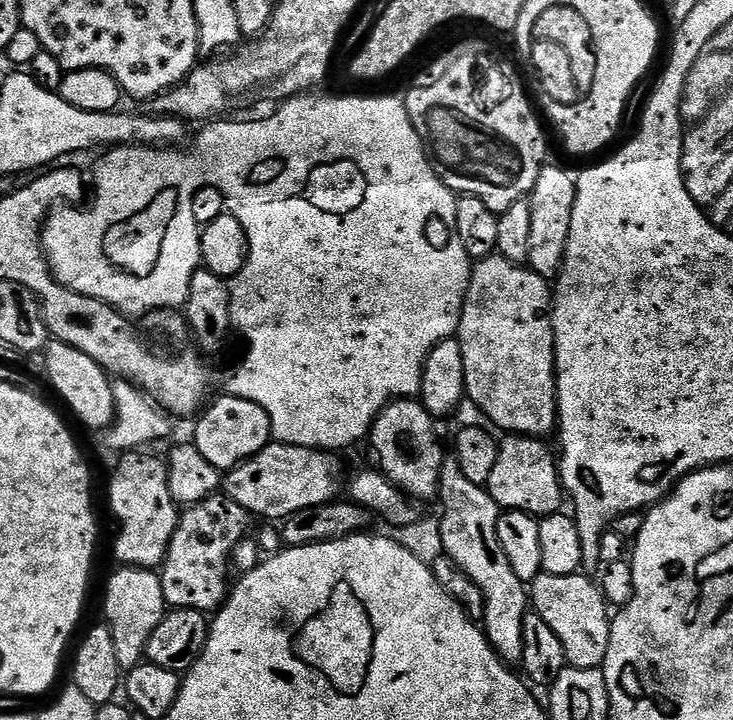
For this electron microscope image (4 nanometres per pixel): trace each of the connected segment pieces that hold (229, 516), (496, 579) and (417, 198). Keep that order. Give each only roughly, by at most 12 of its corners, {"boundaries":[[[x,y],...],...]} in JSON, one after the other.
{"boundaries":[[[185,507],[158,572],[169,609],[212,614],[250,513]],[[454,458],[440,471],[438,544],[482,590],[484,635],[522,658],[526,586],[502,542],[502,509]],[[392,96],[212,170],[227,395],[336,454],[419,397],[474,261]]]}

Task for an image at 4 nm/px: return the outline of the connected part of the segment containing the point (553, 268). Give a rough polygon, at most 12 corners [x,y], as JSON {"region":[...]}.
{"region":[[546,166],[530,197],[527,267],[564,269],[576,176]]}

